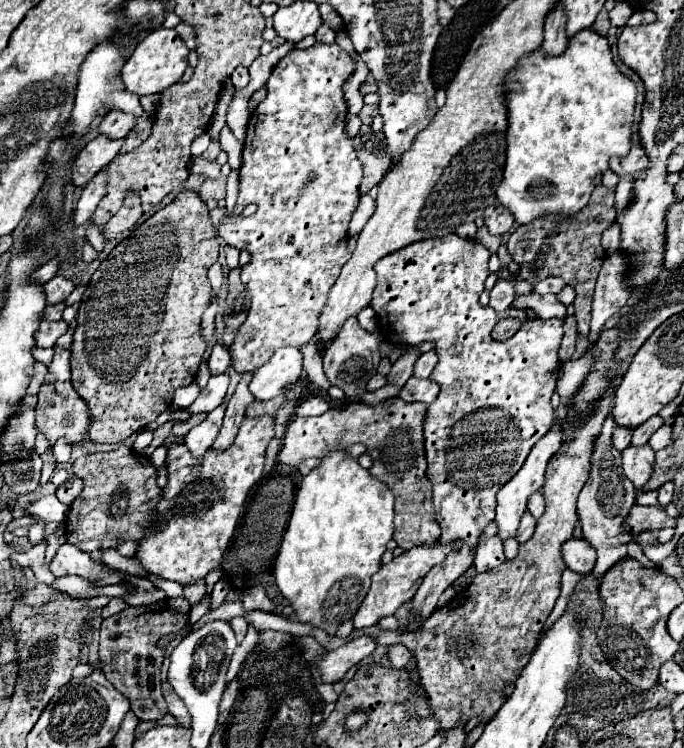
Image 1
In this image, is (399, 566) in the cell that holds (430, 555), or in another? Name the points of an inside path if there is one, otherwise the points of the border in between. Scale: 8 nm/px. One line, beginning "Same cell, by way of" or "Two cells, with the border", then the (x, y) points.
Same cell, by way of (414, 558)

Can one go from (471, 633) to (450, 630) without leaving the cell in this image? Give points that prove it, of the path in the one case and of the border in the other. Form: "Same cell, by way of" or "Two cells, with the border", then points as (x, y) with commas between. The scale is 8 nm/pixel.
Same cell, by way of (461, 632)

